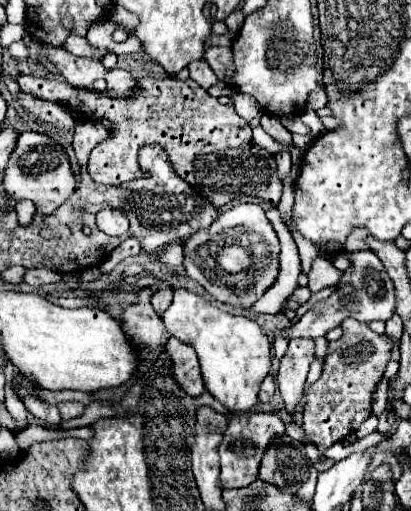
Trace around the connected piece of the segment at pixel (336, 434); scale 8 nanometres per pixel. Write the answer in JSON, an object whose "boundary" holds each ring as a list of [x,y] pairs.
{"boundary":[[[352,317],[342,323],[342,329],[344,335],[328,345],[320,379],[310,385],[306,393],[308,405],[304,409],[302,429],[320,451],[352,435],[372,415],[372,393],[384,375],[384,369],[390,361],[390,351],[394,347],[394,341],[386,333],[378,335],[366,323],[360,323]]]}

